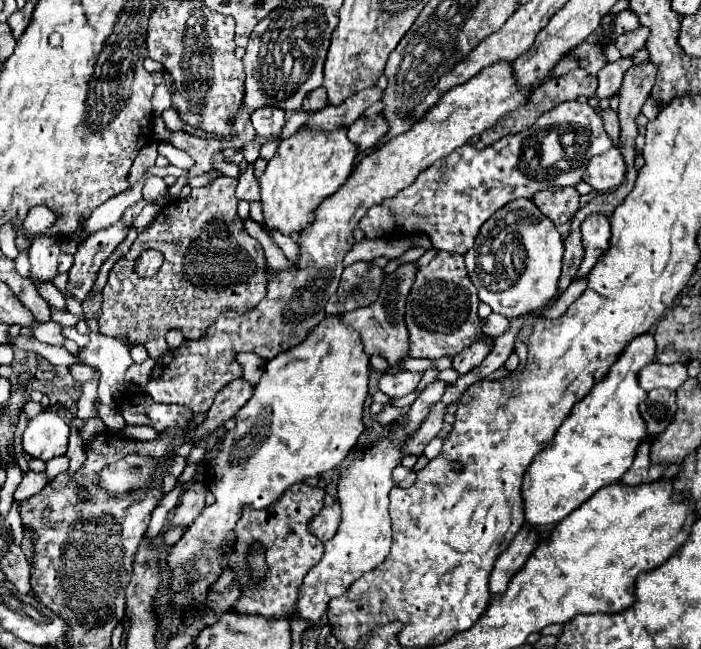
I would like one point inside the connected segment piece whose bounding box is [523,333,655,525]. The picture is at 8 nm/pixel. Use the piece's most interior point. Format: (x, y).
(596, 444)

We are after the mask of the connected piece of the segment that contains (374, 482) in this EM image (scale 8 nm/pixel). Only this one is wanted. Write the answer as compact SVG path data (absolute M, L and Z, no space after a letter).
M435 379L433 383L429 383L425 387L425 391L417 397L417 401L411 405L409 421L407 419L401 421L403 429L393 431L379 445L375 445L363 457L353 461L347 471L341 473L339 489L337 489L337 497L339 497L341 509L343 509L341 527L337 529L337 535L333 539L323 543L325 553L323 553L321 561L317 563L317 567L313 567L305 575L303 585L299 589L297 607L295 607L297 609L295 615L303 621L309 621L311 627L321 623L321 619L327 611L327 603L333 597L345 595L355 579L359 579L367 571L381 565L385 561L385 557L389 555L389 549L391 549L391 517L389 517L389 511L387 511L387 507L389 507L389 497L387 495L393 487L391 471L403 459L403 455L397 451L397 447L409 435L413 435L419 429L419 425L423 423L423 419L427 417L431 407L435 403L439 403L439 399L443 397L445 389L447 389L447 383L441 381L441 379Z

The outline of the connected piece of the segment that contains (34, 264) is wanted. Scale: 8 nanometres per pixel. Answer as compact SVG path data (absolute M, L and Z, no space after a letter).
M35 239L33 247L29 249L29 279L33 285L49 283L57 277L57 259L59 259L59 243L61 239Z

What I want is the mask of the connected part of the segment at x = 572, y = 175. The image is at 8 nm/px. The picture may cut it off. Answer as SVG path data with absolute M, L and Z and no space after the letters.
M565 101L517 135L507 135L481 151L473 145L463 145L445 159L439 159L413 185L371 207L359 227L369 239L381 239L393 229L421 231L429 235L435 249L465 255L473 247L479 227L505 203L517 197L531 199L537 191L549 187L575 187L583 179L587 161L611 147L613 141L593 107Z

